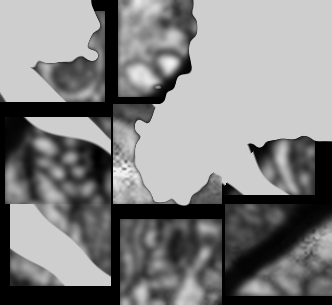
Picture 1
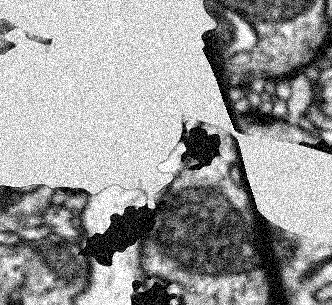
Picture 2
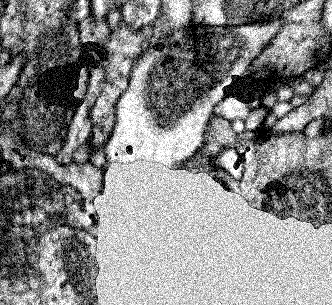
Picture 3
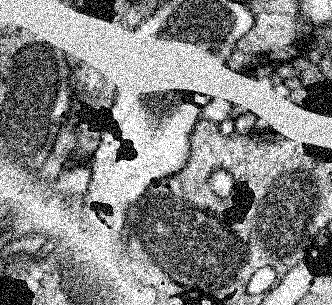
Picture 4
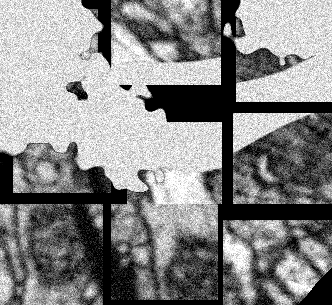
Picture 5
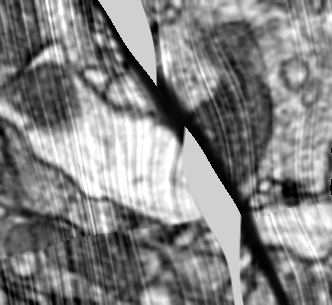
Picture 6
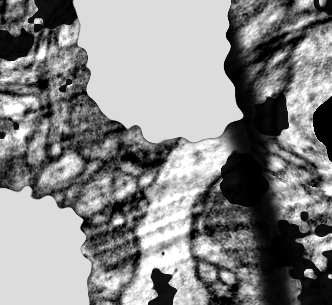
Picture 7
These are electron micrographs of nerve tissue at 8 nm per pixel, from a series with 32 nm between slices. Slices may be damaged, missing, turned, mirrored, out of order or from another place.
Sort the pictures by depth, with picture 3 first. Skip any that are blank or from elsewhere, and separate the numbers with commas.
3, 1, 4, 5, 2, 6, 7

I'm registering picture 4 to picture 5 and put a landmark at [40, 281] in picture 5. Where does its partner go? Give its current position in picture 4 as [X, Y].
[314, 210]

